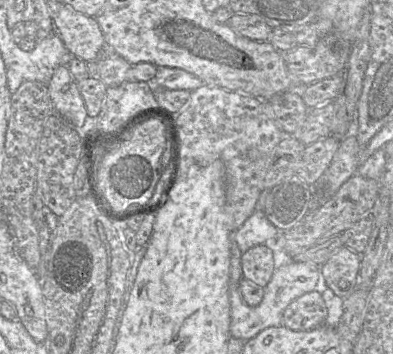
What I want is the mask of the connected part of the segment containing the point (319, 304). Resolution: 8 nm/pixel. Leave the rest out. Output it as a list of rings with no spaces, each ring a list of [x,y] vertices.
[[[317,290],[293,300],[283,311],[282,325],[292,330],[312,330],[323,324],[327,317],[325,301]]]

